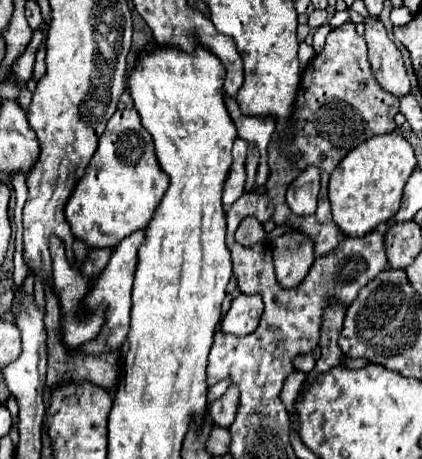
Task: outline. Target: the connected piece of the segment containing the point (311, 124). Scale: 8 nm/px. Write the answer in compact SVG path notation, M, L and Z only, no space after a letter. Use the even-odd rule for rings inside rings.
M347 19L341 27L335 27L327 35L325 49L315 55L301 77L301 87L295 101L293 113L293 135L285 139L281 135L269 147L269 181L265 185L269 199L275 205L273 221L277 225L289 223L293 229L305 233L315 245L315 257L325 257L333 253L339 245L339 227L335 225L327 199L327 183L333 169L339 161L363 141L395 131L395 115L399 113L399 99L387 95L371 75L371 65L367 61L367 43L365 37L357 35L355 23ZM301 153L301 159L295 157ZM315 165L321 169L321 191L319 191L319 207L313 215L299 217L291 213L285 201L285 189L291 185L295 175L305 167Z

